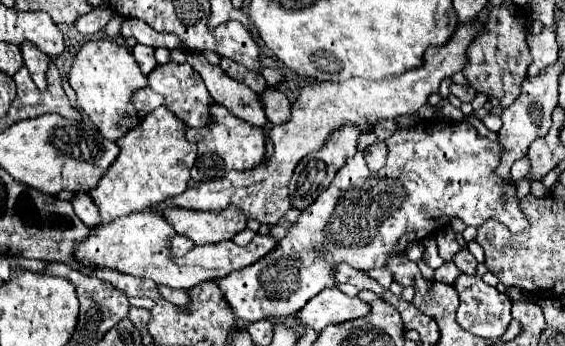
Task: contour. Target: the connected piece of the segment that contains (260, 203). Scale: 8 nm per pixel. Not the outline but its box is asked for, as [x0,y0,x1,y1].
[168,19,486,225]

